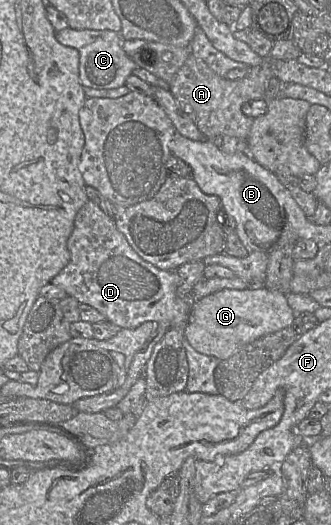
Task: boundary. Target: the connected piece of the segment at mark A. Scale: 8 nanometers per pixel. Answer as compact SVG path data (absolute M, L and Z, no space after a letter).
M191 54L169 84L182 110L207 139L230 136L247 141L254 118L243 113L242 105L252 99L264 98L271 77L273 71L268 67L268 61L249 68L244 77L230 80L220 77L201 58Z

